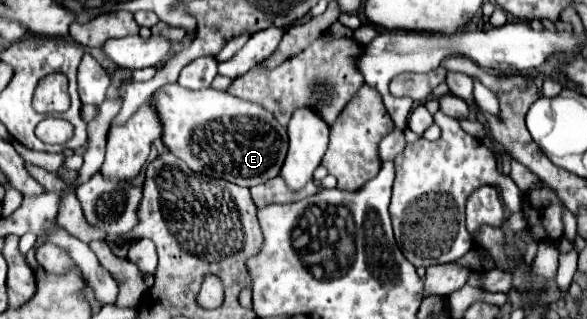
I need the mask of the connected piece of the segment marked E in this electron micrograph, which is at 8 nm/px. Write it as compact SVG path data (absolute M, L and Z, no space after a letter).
M178 83L164 85L164 89L154 93L152 101L164 121L164 133L162 133L164 145L176 157L186 161L192 171L204 173L210 177L220 177L240 187L254 187L254 185L266 183L280 173L280 167L288 153L288 133L286 133L286 127L282 127L276 121L276 117L262 105L238 99L226 91L216 91L216 89L192 91L192 89L180 87Z

